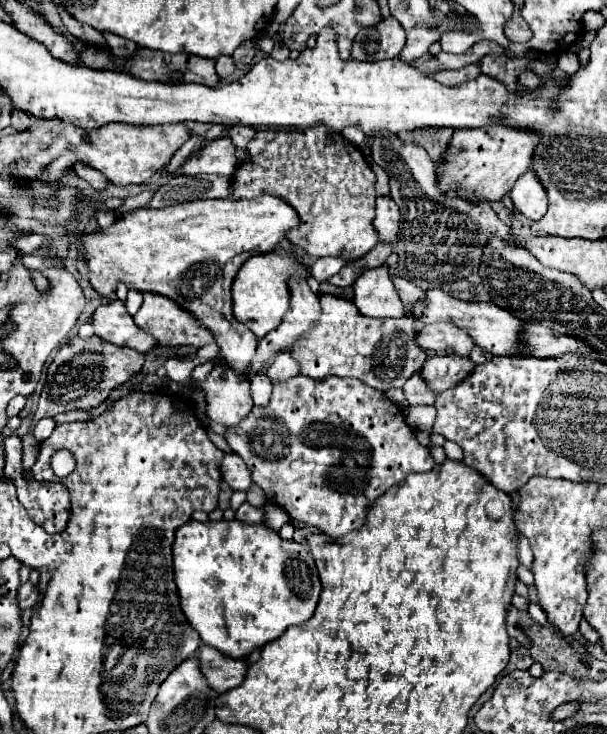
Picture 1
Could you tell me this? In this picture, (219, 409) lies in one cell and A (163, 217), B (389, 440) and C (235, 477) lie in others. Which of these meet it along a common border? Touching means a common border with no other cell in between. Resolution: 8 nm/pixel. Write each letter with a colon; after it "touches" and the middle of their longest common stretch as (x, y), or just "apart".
A: touches (235, 373)
B: touches (242, 419)
C: apart

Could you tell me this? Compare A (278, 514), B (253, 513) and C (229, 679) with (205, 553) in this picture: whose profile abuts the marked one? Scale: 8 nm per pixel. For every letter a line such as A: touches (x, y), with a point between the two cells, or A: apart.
A: touches (270, 528)
B: touches (248, 522)
C: touches (222, 652)

